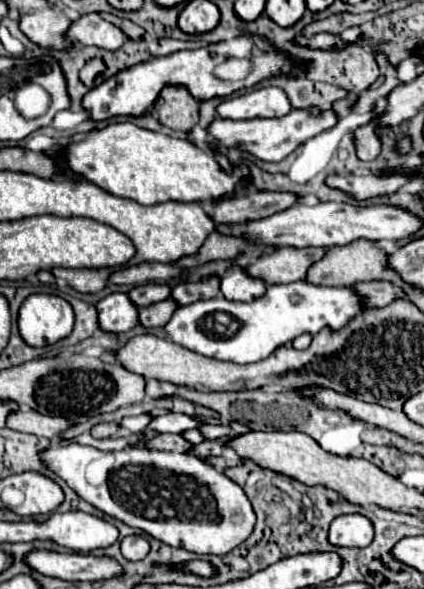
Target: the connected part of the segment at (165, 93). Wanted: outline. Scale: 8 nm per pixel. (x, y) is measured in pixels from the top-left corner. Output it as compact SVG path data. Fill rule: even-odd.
M165 86L153 104L153 112L161 126L181 134L191 132L199 122L199 102L185 86Z

